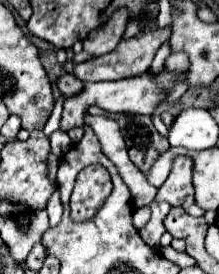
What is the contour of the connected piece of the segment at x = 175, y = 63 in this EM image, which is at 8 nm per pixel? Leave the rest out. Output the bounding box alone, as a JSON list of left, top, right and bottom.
[165,53,187,71]

